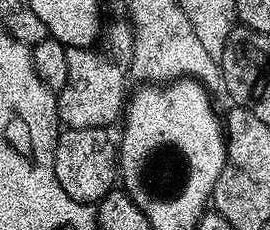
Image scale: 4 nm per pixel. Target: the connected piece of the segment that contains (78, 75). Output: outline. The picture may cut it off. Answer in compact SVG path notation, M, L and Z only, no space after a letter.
M129 22L109 24L104 35L104 43L107 43L106 51L98 51L94 47L68 47L68 81L58 96L58 121L63 128L92 129L93 127L109 128L110 123L117 124L128 102L128 90L126 91L126 79L128 80L128 52L134 46L134 28Z

